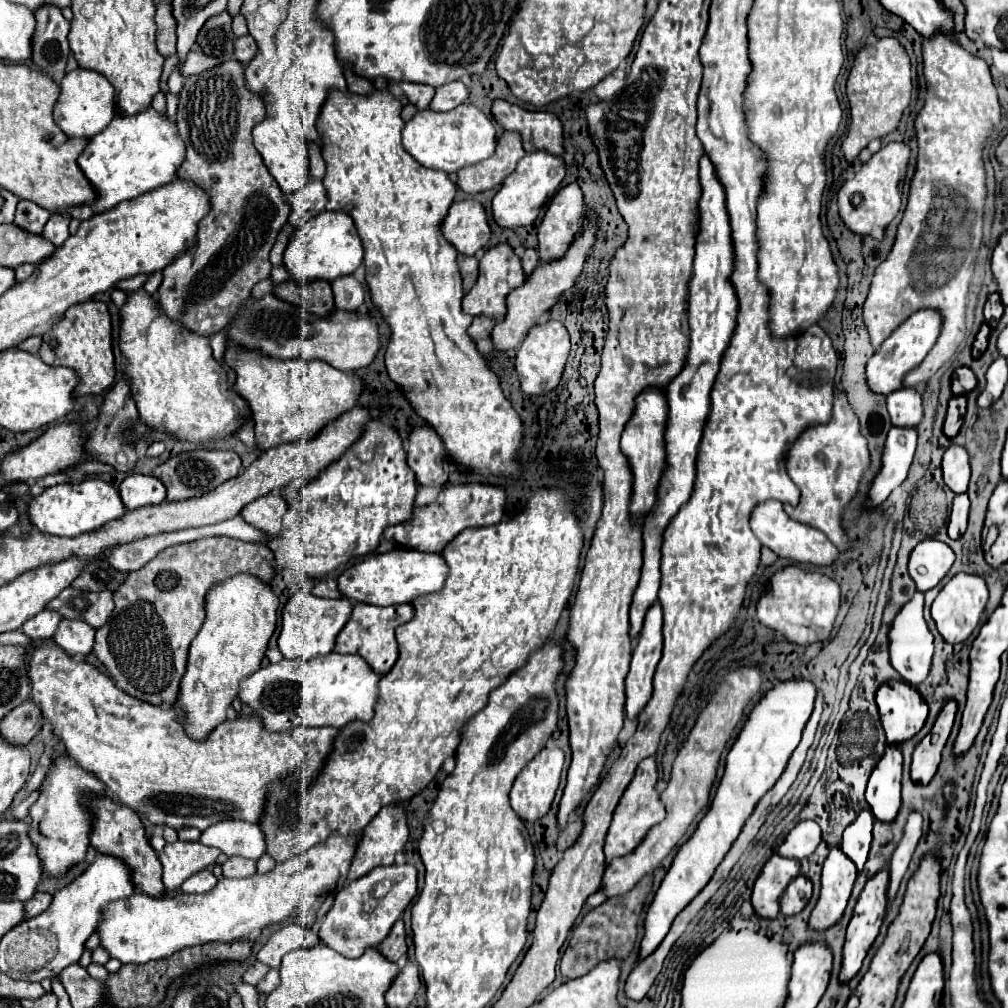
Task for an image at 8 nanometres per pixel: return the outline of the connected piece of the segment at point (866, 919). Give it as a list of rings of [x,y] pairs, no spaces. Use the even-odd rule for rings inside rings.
[[[881,870],[863,888],[863,892],[857,900],[853,918],[847,926],[847,938],[845,938],[845,946],[843,946],[843,962],[841,962],[841,972],[839,972],[839,982],[841,984],[847,984],[859,972],[859,968],[861,968],[865,956],[867,956],[867,950],[871,948],[871,944],[875,942],[875,938],[879,934],[879,928],[881,928],[881,922],[883,922],[883,916],[885,916],[885,904],[887,904],[885,892],[887,892],[887,870]]]

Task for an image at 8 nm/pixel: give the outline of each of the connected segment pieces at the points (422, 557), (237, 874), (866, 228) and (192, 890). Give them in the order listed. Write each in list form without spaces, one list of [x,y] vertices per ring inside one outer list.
[[[395,548],[385,554],[371,554],[361,562],[355,562],[339,576],[339,590],[345,598],[355,602],[369,602],[375,606],[391,606],[413,602],[419,596],[443,590],[447,580],[447,562],[441,554],[419,552],[411,548]]]
[[[231,856],[227,862],[221,866],[225,878],[247,878],[257,872],[257,860],[251,858],[241,858],[241,856]]]
[[[893,142],[883,146],[877,154],[873,154],[863,168],[851,178],[847,180],[839,194],[839,214],[843,218],[843,222],[855,232],[855,234],[871,234],[875,228],[887,228],[891,224],[891,220],[897,216],[899,208],[901,208],[901,184],[903,178],[907,174],[907,166],[909,166],[909,158],[911,158],[911,148],[903,142]]]
[[[201,870],[197,874],[193,874],[191,878],[187,878],[187,882],[183,882],[181,890],[187,894],[205,894],[209,892],[213,886],[217,884],[217,878],[211,870]]]

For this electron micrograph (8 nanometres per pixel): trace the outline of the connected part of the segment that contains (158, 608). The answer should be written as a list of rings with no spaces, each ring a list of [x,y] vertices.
[[[213,536],[213,538],[201,538],[189,544],[177,544],[161,550],[151,562],[147,562],[143,568],[131,572],[131,578],[113,594],[115,596],[115,614],[111,622],[97,630],[97,642],[95,642],[95,654],[97,658],[107,666],[111,676],[115,678],[115,684],[125,690],[127,694],[159,706],[173,706],[179,698],[179,686],[181,678],[187,670],[187,656],[189,646],[193,638],[199,634],[205,612],[203,602],[207,590],[241,572],[249,572],[259,576],[263,582],[269,582],[273,576],[271,568],[273,554],[265,544],[259,542],[243,542],[229,536]]]

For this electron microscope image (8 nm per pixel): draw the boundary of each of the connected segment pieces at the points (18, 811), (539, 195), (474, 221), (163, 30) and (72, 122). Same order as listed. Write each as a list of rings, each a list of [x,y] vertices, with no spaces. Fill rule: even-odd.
[[[39,790],[32,791],[19,805],[12,810],[13,816],[16,820],[24,820],[28,816],[29,808],[37,800]]]
[[[547,150],[525,154],[525,158],[521,158],[521,162],[517,164],[515,172],[503,180],[501,190],[495,194],[491,202],[495,222],[503,228],[517,228],[531,224],[539,216],[541,208],[549,202],[549,196],[557,192],[563,178],[565,178],[565,162],[561,156],[549,154]]]
[[[475,200],[455,202],[441,222],[441,234],[457,252],[475,256],[477,250],[487,246],[491,236],[483,206]]]
[[[157,4],[157,50],[163,58],[175,54],[175,18],[171,14],[171,4]]]
[[[77,68],[65,74],[65,78],[61,80],[61,98],[55,106],[55,122],[59,124],[61,130],[65,130],[67,136],[93,138],[111,122],[115,114],[117,114],[115,88],[103,74],[87,68]]]

